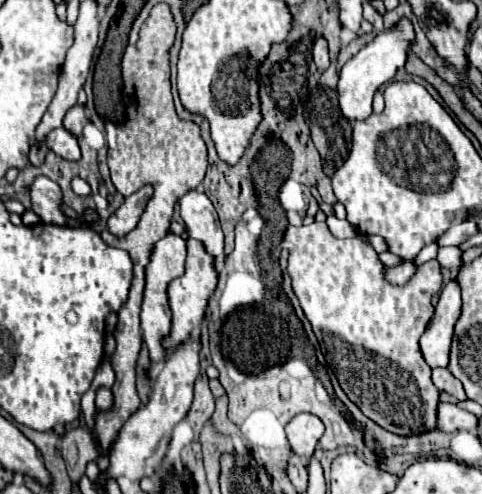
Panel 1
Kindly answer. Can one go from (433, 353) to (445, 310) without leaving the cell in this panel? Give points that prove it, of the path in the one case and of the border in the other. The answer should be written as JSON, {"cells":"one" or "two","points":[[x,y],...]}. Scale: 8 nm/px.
{"cells":"one","points":[[434,332]]}

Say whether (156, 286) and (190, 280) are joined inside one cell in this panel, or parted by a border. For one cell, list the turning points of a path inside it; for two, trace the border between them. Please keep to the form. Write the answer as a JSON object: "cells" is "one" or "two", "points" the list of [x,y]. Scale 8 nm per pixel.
{"cells":"two","points":[[171,324],[171,310],[168,304],[167,289],[168,284],[174,278],[184,273],[187,258],[186,241]]}

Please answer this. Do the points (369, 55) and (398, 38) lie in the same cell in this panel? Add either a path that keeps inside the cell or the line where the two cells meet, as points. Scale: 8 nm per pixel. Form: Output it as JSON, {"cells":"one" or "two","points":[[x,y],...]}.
{"cells":"one","points":[[382,48]]}

